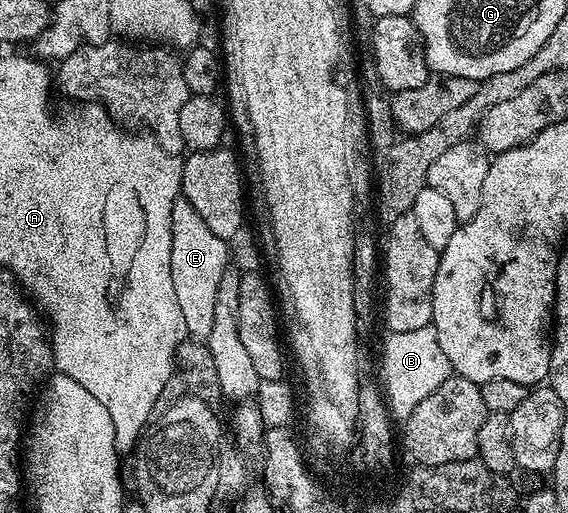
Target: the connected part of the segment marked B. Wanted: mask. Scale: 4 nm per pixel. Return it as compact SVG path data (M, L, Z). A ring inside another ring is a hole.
M430 325L420 327L420 331L387 332L382 345L382 381L384 400L393 416L405 419L416 411L416 405L428 399L440 383L452 376L448 355L440 347L440 339Z

